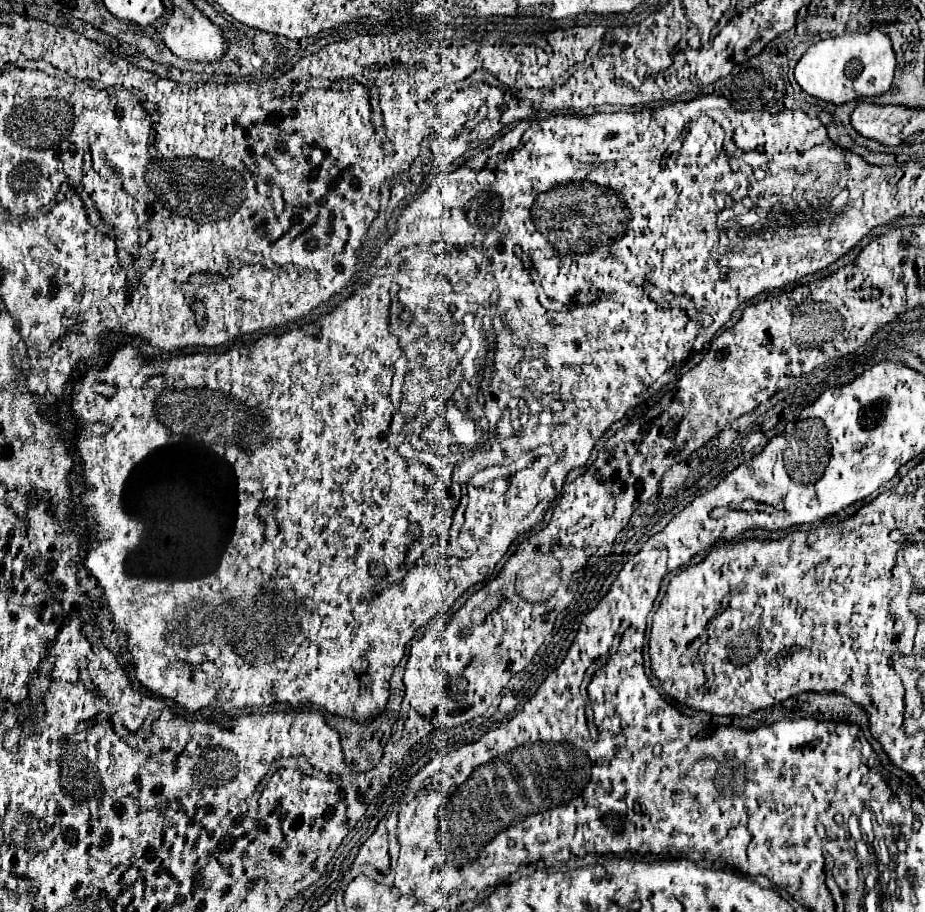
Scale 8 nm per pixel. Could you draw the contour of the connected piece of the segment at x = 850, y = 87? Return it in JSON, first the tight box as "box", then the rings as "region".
{"box":[795,30,895,104],"region":[[[871,30],[865,34],[843,34],[813,44],[797,62],[795,80],[807,94],[815,98],[833,104],[845,104],[861,96],[885,94],[891,88],[893,72],[895,54],[889,36],[881,30]]]}

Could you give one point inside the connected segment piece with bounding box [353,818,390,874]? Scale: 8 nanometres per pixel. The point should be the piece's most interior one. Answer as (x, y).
(375, 852)

